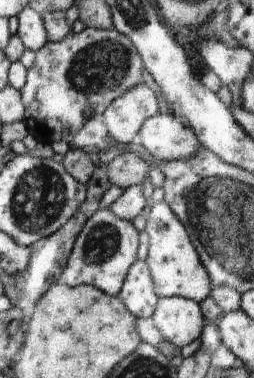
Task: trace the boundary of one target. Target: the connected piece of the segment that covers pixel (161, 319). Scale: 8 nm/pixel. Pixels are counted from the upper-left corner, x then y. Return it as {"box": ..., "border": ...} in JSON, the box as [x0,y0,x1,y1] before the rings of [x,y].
{"box":[151,297,203,348],"border":[[[159,297],[151,319],[165,340],[182,348],[203,332],[200,305],[184,297]]]}

